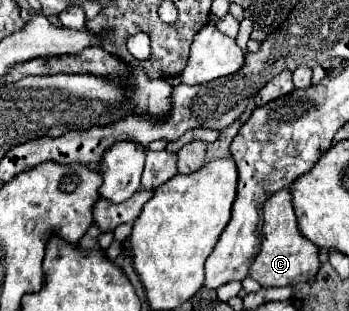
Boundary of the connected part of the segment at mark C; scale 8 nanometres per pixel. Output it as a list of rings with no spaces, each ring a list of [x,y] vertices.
[[[282,188],[274,196],[270,196],[262,208],[264,212],[264,226],[262,226],[262,248],[260,254],[254,258],[248,276],[254,278],[264,288],[278,288],[278,286],[292,286],[298,282],[306,282],[314,278],[320,262],[318,262],[318,246],[306,240],[296,224],[290,188]]]

